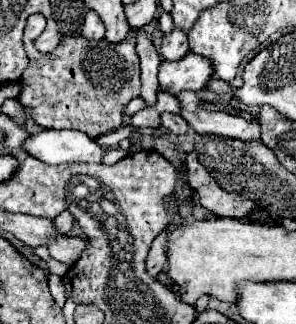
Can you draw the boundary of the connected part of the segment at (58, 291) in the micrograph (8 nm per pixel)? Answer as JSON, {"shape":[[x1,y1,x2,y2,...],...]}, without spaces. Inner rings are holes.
{"shape":[[50,273,50,277,48,277,48,285,54,301,60,308,63,308,67,297,62,278]]}

